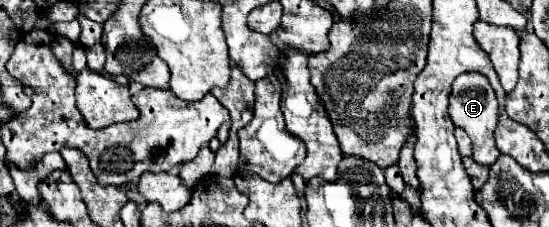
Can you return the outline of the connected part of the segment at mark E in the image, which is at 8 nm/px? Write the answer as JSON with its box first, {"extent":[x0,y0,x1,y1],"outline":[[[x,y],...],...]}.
{"extent":[448,73,500,165],"outline":[[[464,73],[456,79],[450,93],[450,105],[448,115],[456,127],[462,127],[468,137],[472,139],[472,159],[480,165],[492,165],[500,151],[494,143],[494,129],[496,129],[496,117],[498,117],[498,101],[494,97],[494,89],[490,87],[488,79],[478,73]]]}

